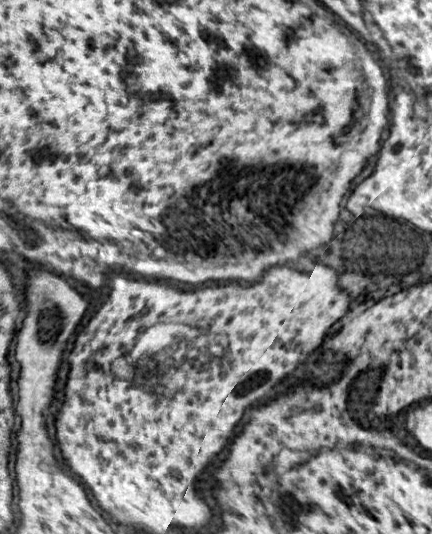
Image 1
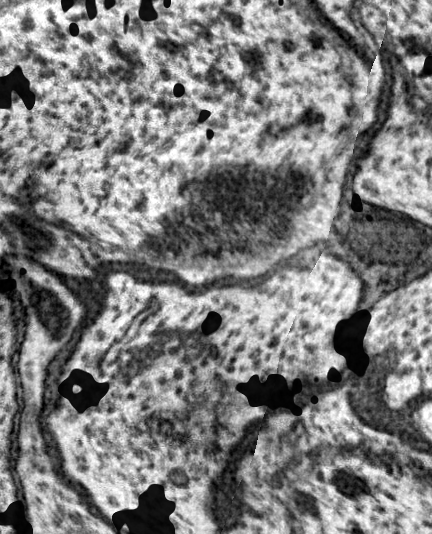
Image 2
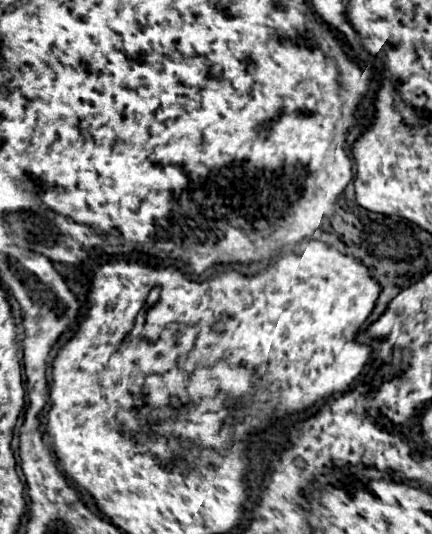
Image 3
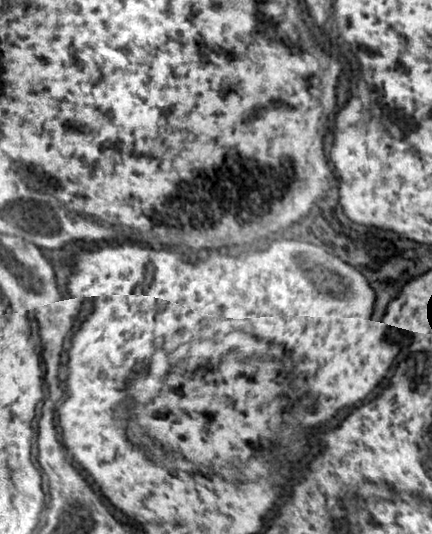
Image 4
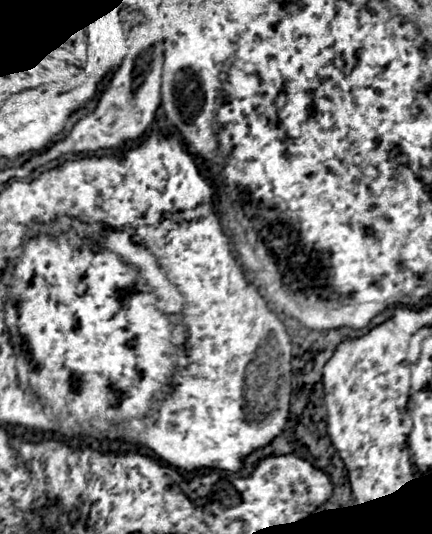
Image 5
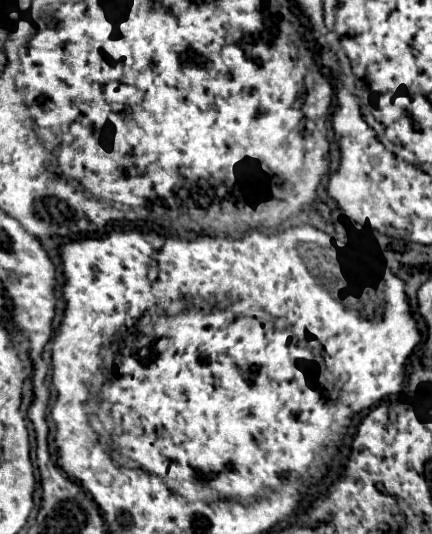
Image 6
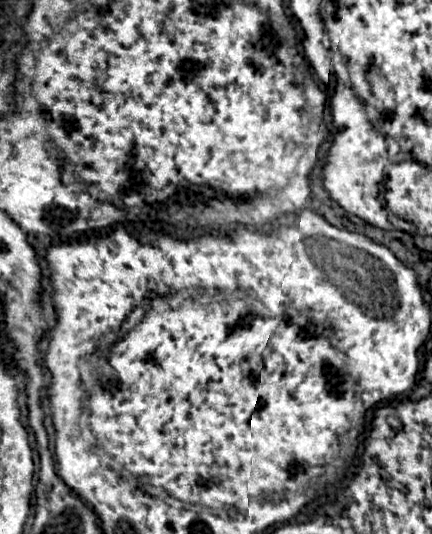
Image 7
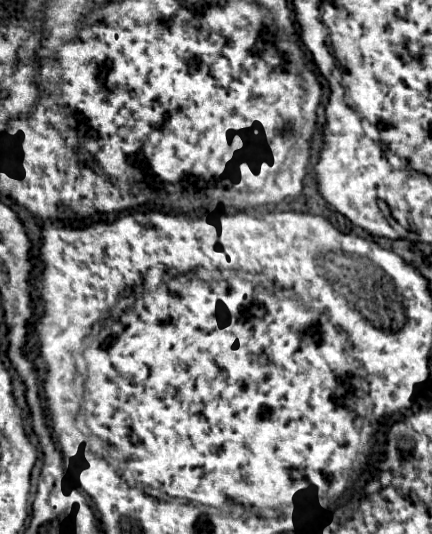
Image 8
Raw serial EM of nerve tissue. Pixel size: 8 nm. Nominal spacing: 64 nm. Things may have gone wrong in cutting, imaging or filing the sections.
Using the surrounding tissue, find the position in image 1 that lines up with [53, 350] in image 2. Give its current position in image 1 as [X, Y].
[52, 344]

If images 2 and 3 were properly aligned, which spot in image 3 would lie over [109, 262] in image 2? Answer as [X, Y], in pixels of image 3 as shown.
[109, 258]

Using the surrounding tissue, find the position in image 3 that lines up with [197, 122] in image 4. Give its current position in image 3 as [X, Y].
[205, 130]

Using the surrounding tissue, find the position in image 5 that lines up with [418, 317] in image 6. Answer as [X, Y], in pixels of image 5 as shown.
[262, 470]

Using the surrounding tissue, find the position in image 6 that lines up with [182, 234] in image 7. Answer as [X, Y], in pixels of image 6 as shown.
[183, 227]

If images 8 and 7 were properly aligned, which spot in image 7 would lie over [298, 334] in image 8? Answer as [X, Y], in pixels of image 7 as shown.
[299, 327]

